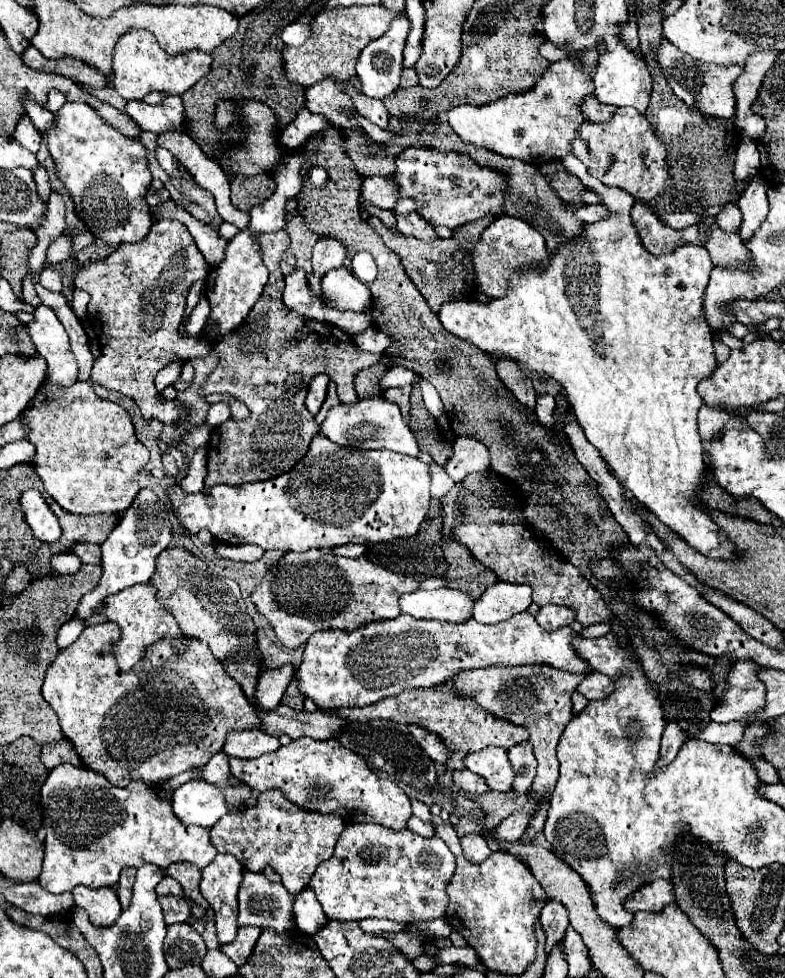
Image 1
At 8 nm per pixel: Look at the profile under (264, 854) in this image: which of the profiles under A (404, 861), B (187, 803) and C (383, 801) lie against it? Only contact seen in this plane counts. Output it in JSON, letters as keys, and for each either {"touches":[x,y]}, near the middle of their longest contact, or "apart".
{"A":{"touches":[328,858]},"B":{"touches":[219,819]},"C":{"touches":[302,808]}}

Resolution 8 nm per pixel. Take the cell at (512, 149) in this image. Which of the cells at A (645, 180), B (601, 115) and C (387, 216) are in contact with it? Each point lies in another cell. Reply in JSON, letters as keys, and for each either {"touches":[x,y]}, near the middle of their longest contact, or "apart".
{"A":{"touches":[574,137]},"B":{"touches":[580,106]},"C":"apart"}

